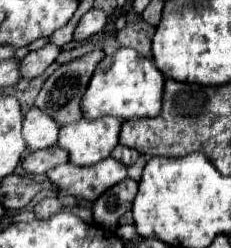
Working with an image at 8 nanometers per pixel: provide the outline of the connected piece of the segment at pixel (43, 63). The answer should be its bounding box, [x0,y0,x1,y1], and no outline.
[21,43,61,79]

